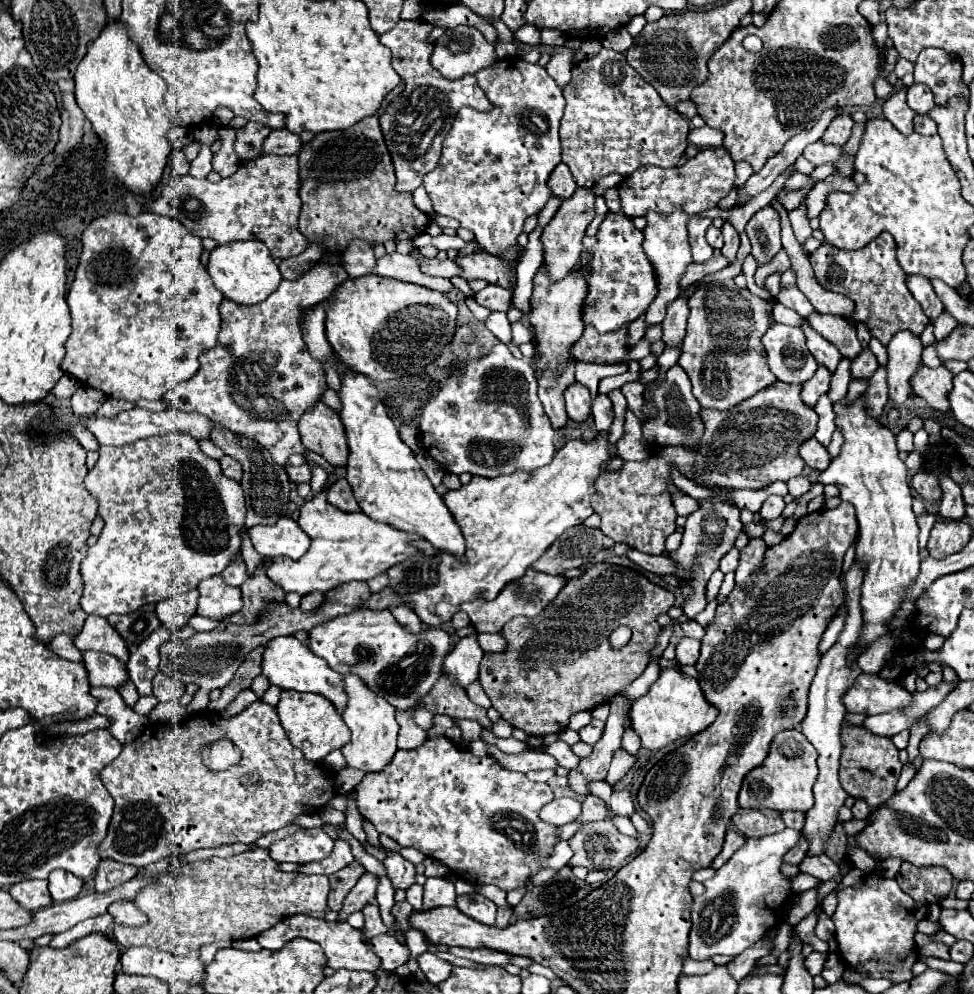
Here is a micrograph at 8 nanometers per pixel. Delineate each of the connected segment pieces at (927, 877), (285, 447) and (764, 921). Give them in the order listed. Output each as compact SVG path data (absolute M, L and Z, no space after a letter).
M903 862L897 882L911 898L933 904L939 896L949 894L953 876L945 868L915 868L913 864Z
M315 264L299 280L283 280L277 292L265 302L241 306L231 300L221 302L221 332L217 346L199 356L199 372L175 386L167 400L171 408L199 412L223 424L235 434L245 434L263 444L277 464L285 464L291 454L305 454L297 430L299 418L321 402L327 386L325 372L307 352L301 338L299 314L329 298L329 294L349 276L341 264Z
M785 828L783 832L747 838L713 878L705 880L705 892L693 898L691 904L691 932L689 932L689 956L693 960L709 960L713 954L737 956L757 940L761 940L771 928L783 920L785 906L789 904L791 878L781 874L783 856L799 842L799 832Z

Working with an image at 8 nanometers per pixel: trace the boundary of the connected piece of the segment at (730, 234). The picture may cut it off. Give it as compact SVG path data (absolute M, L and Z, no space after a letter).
M725 222L721 232L725 236L725 246L721 248L721 254L729 260L729 264L733 264L735 256L737 256L737 248L739 248L739 234L737 234L737 230L729 222Z

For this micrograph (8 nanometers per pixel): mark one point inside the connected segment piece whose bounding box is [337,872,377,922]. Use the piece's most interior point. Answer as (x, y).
(363, 892)

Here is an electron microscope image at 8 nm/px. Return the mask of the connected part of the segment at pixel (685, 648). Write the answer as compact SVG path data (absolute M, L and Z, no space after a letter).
M681 638L681 642L675 648L675 658L679 664L695 664L699 658L699 648L701 642L695 638Z

